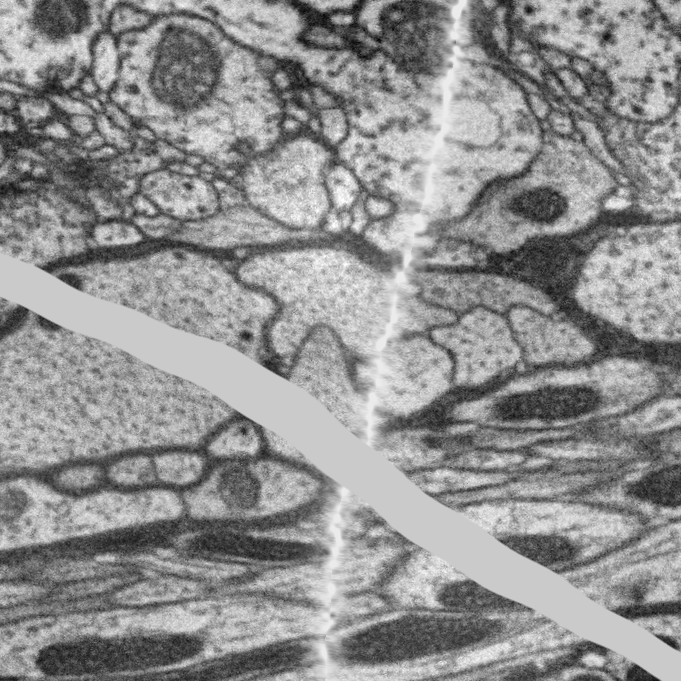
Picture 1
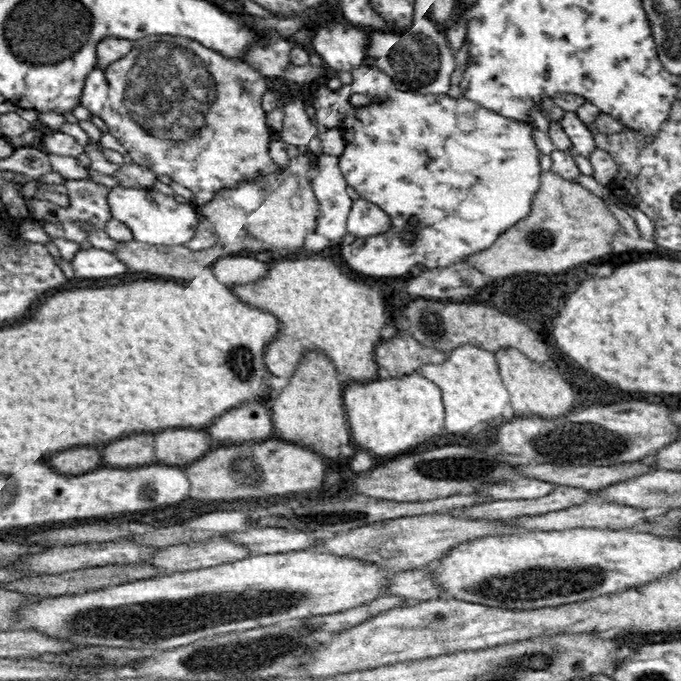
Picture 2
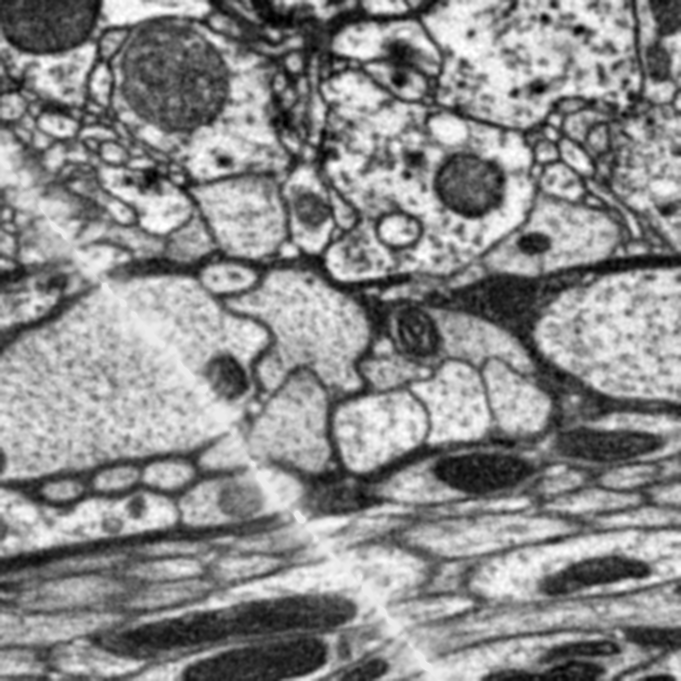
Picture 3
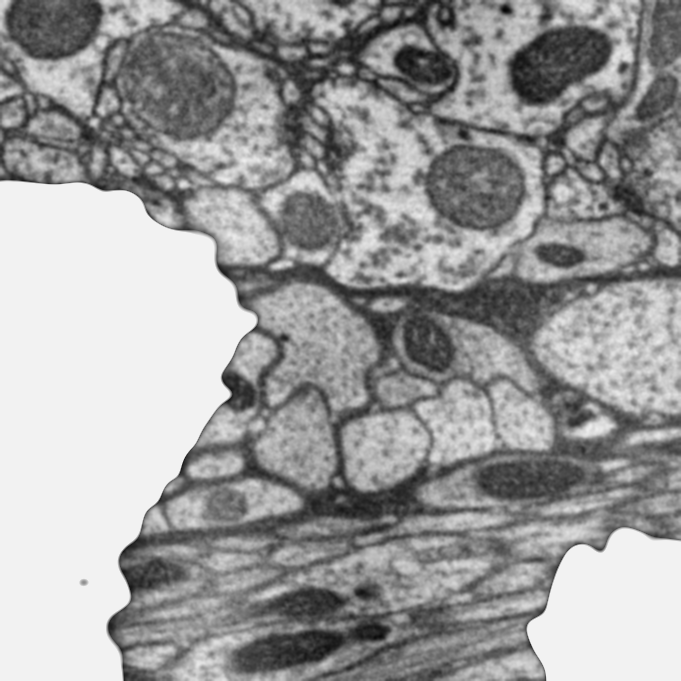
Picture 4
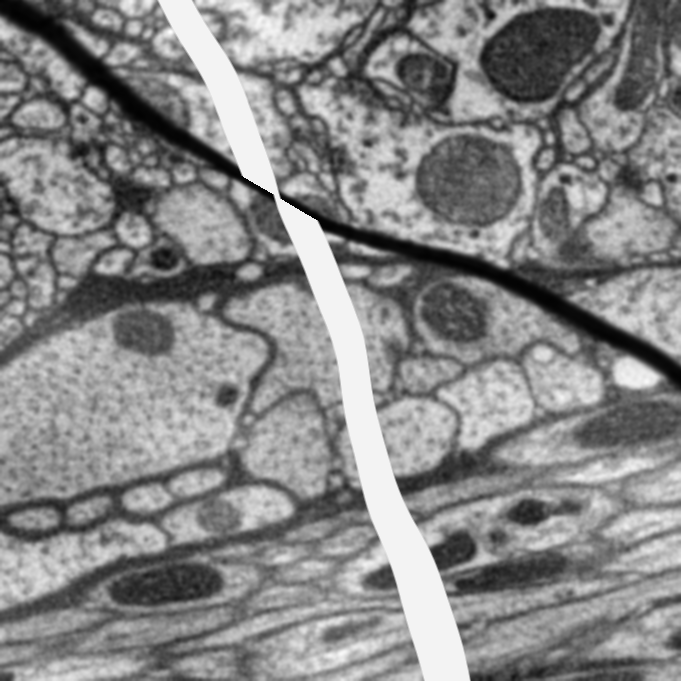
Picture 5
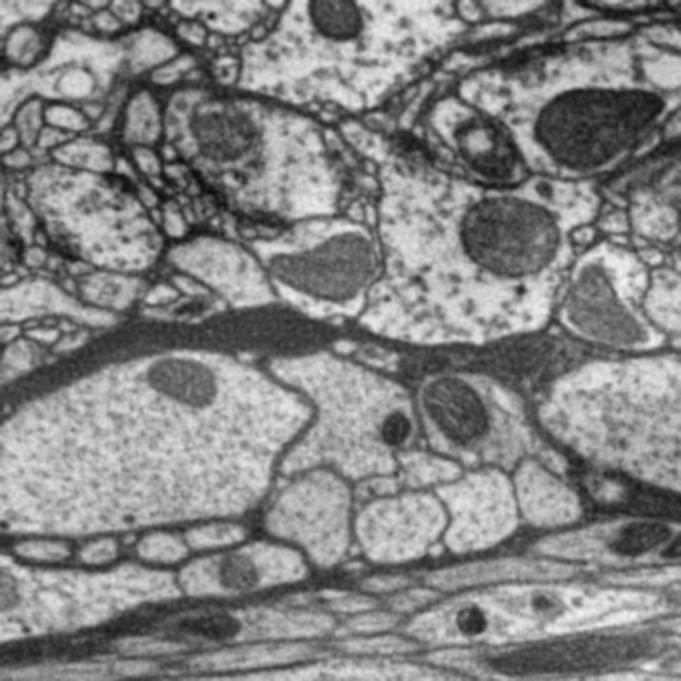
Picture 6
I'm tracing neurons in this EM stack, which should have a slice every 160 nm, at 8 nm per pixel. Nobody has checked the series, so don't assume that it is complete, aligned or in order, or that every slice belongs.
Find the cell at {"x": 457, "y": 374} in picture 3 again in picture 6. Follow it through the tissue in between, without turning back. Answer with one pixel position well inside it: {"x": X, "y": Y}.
{"x": 483, "y": 513}

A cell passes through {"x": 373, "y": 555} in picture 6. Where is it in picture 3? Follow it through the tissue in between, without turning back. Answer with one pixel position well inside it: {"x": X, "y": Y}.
{"x": 372, "y": 432}

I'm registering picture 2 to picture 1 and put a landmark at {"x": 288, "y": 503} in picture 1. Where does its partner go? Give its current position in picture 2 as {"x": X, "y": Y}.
{"x": 297, "y": 472}

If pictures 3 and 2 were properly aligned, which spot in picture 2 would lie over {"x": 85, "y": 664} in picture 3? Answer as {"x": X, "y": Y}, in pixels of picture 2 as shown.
{"x": 88, "y": 647}

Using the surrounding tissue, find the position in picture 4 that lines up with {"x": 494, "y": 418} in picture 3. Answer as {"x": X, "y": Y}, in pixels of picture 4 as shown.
{"x": 500, "y": 425}

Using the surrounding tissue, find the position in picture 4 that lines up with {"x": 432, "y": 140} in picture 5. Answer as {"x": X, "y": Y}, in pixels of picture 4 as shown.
{"x": 439, "y": 141}

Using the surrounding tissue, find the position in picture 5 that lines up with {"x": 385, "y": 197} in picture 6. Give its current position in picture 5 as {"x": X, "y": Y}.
{"x": 342, "y": 151}

